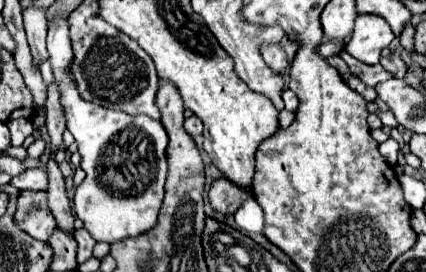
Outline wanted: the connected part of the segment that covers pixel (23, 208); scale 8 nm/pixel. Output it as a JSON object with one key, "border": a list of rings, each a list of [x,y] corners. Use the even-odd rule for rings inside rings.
{"border":[[[22,191],[16,209],[16,223],[34,239],[48,241],[56,229],[56,219],[48,207],[46,193]]]}

